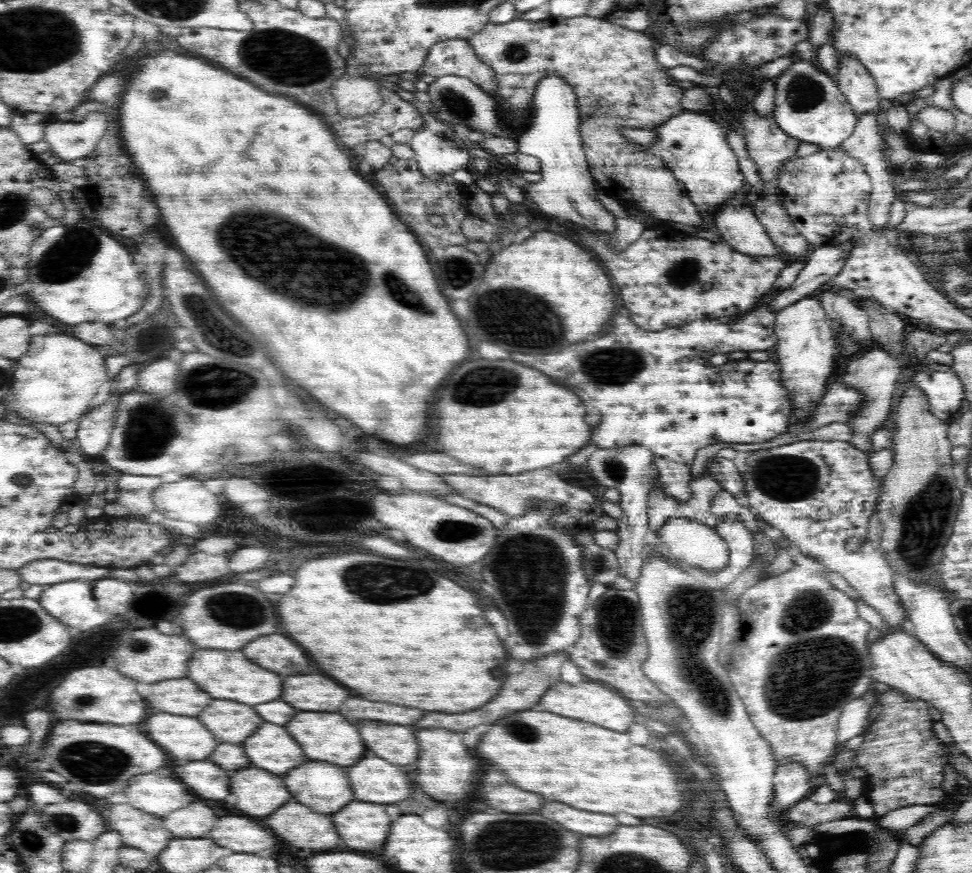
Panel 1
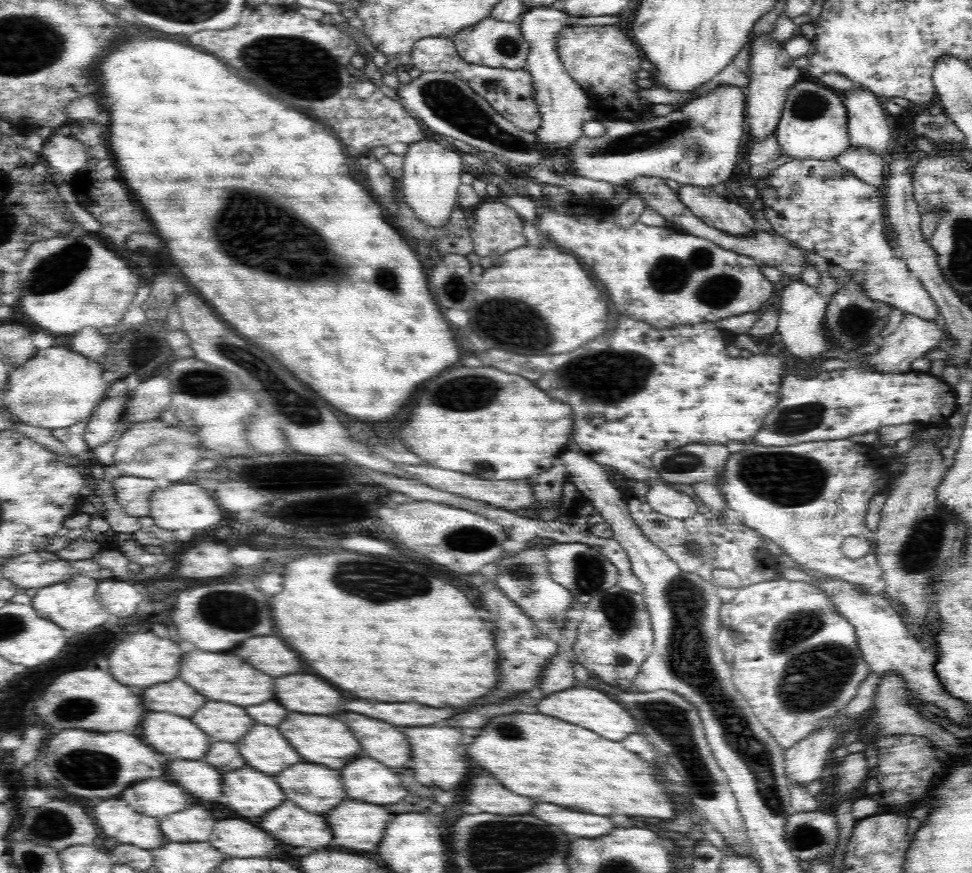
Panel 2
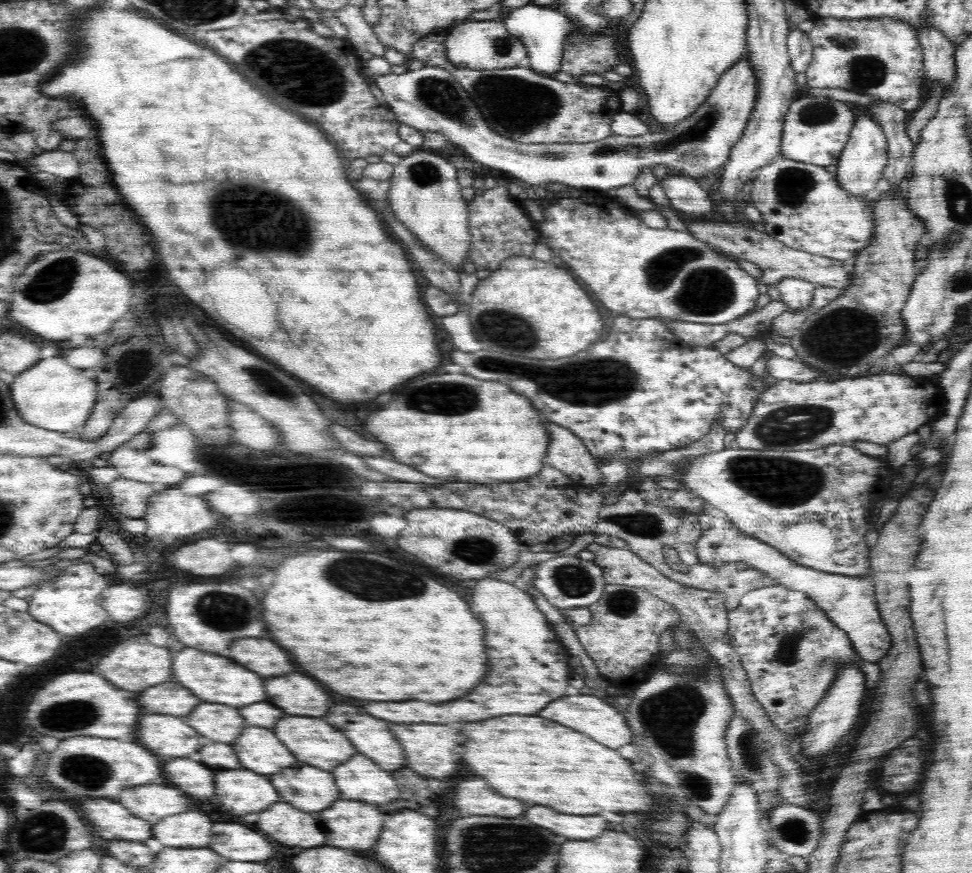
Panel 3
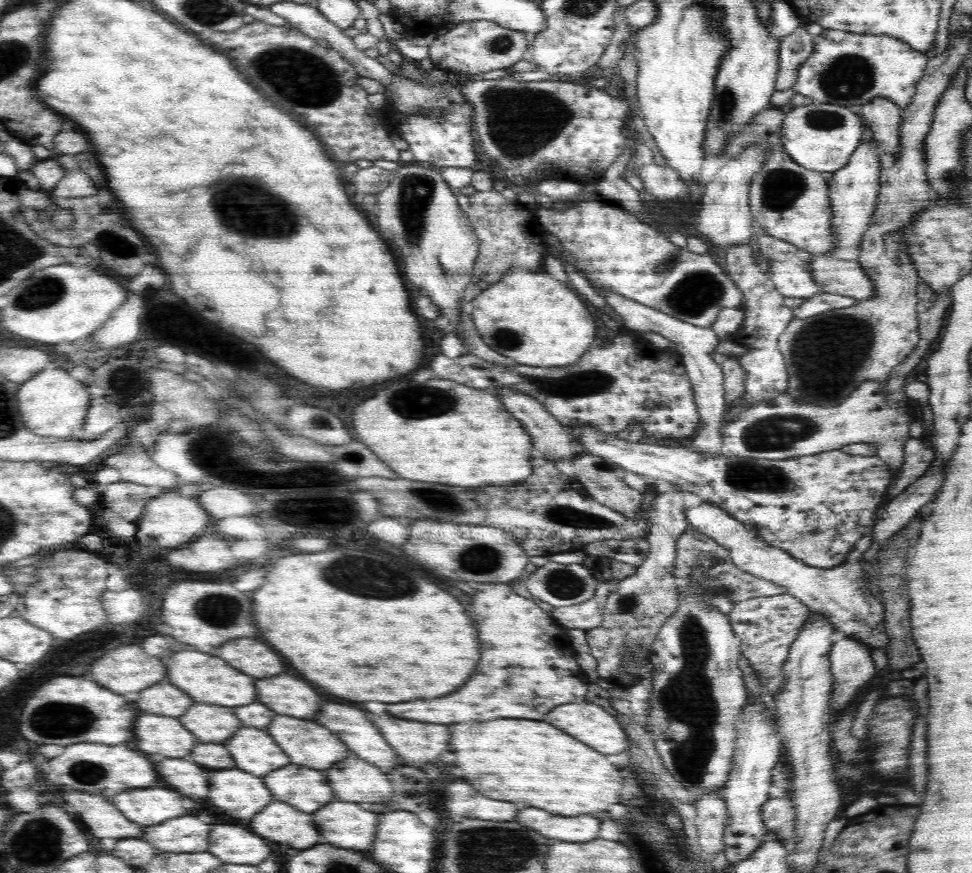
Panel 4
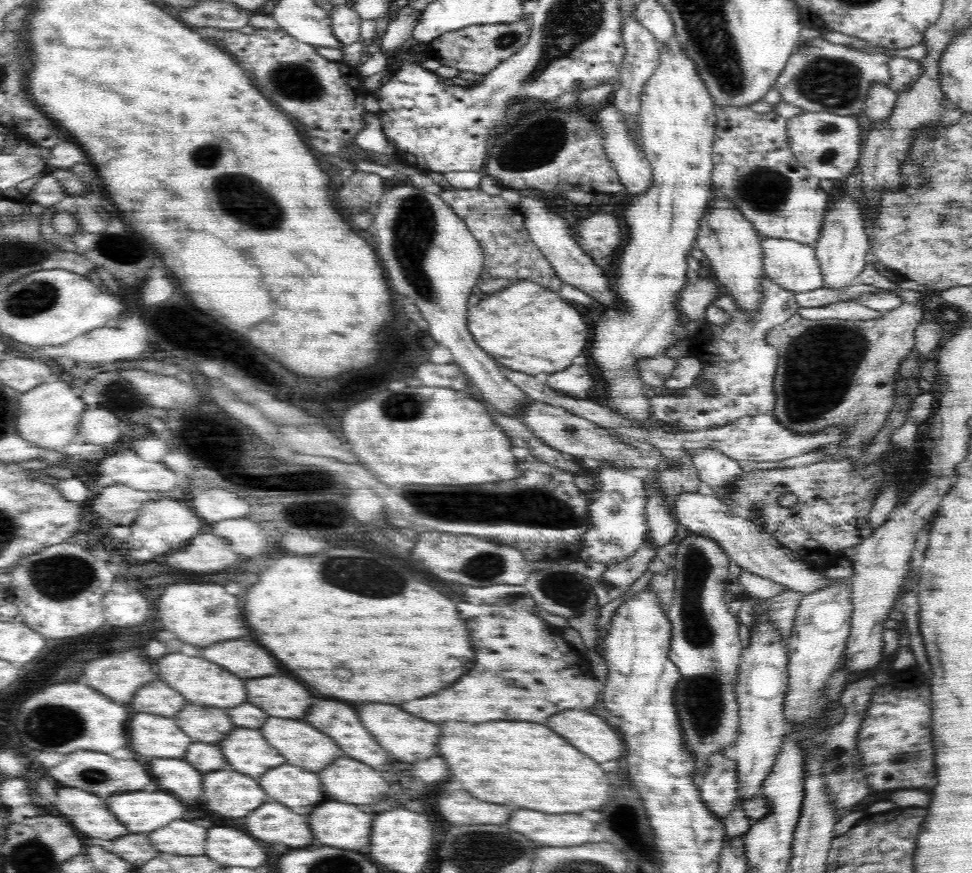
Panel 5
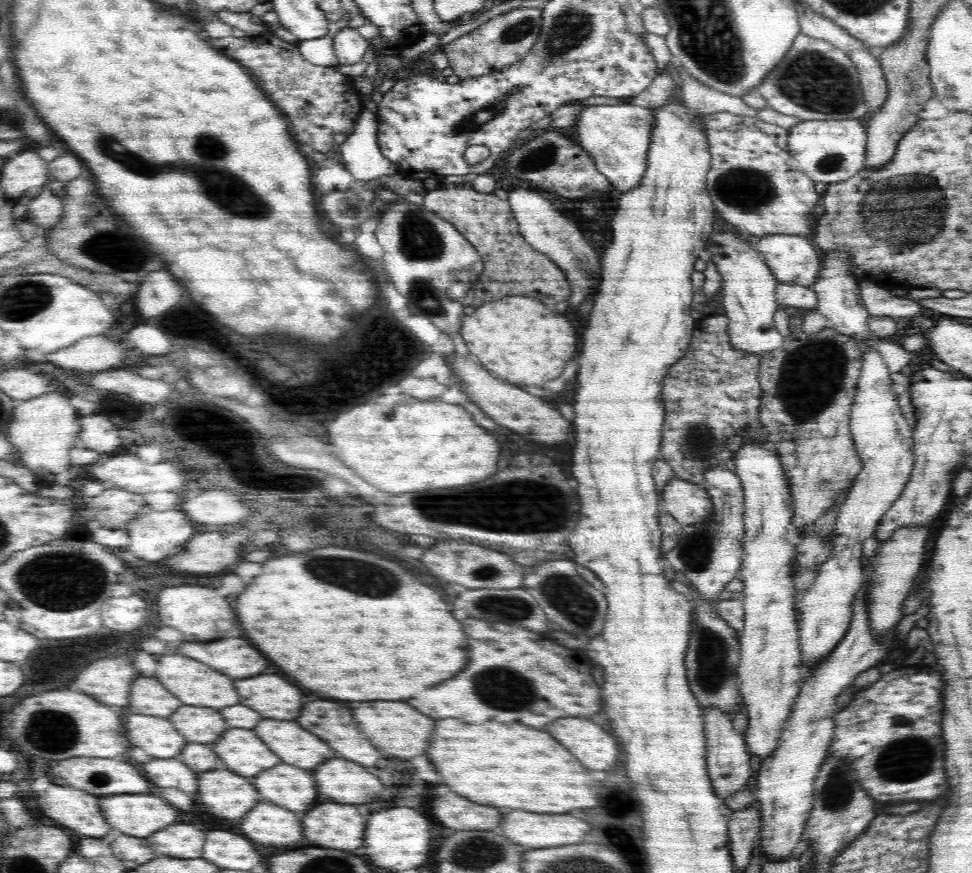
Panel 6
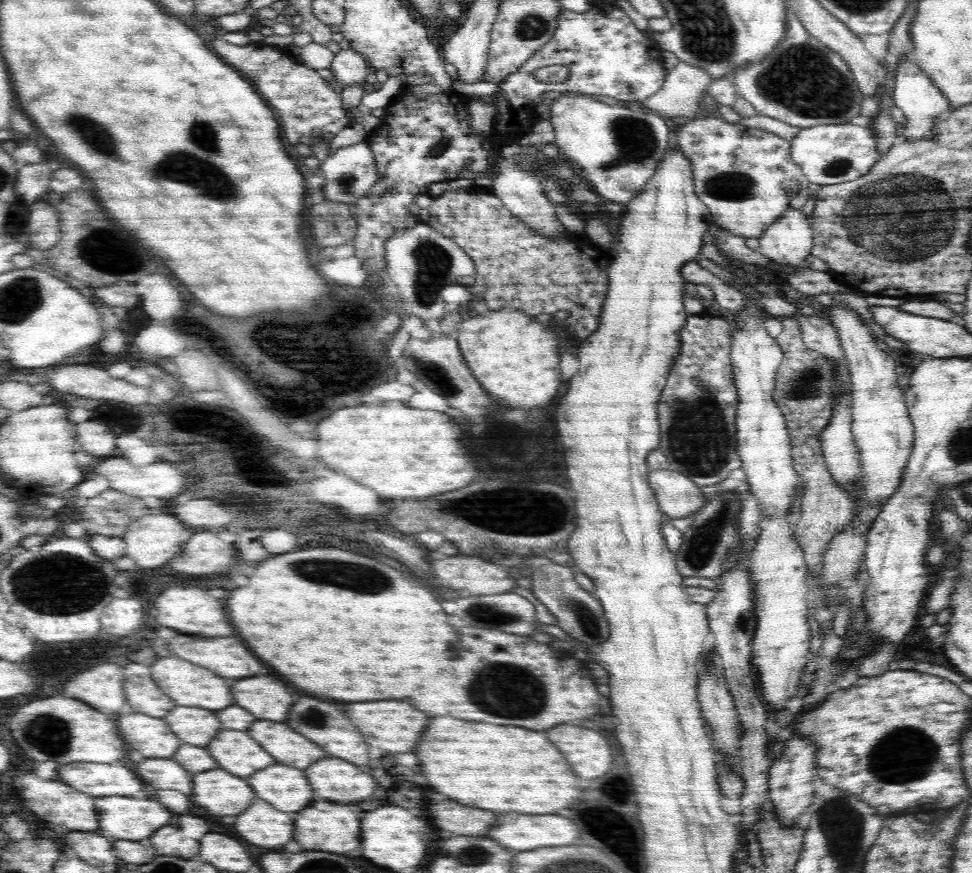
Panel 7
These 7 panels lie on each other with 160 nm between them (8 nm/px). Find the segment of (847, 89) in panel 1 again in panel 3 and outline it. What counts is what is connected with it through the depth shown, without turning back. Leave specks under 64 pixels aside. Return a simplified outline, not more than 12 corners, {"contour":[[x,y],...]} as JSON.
{"contour":[[871,116],[854,120],[837,162],[840,188],[874,195],[887,138]]}

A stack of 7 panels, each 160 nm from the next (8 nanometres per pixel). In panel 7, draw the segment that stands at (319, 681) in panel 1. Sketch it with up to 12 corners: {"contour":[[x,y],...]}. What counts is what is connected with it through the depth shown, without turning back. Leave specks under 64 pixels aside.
{"contour":[[272,676],[236,680],[234,700],[282,722],[300,694]]}

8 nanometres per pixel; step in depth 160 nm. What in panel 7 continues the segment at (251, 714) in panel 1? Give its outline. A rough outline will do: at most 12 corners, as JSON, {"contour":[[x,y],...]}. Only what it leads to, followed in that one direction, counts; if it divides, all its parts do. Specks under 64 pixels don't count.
{"contour":[[176,705],[164,719],[180,740],[206,746],[222,730],[214,712]]}

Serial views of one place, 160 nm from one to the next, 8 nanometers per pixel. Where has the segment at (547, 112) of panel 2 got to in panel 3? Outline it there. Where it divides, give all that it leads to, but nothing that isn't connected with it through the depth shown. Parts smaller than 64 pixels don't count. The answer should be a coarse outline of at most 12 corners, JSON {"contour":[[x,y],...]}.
{"contour":[[530,2],[502,20],[527,48],[527,65],[565,69],[573,24],[555,6]]}

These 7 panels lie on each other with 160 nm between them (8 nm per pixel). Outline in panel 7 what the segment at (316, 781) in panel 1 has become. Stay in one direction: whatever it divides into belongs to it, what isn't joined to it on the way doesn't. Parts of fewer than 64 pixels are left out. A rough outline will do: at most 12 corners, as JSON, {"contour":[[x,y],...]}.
{"contour":[[286,764],[258,770],[248,782],[282,812],[314,800],[304,770]]}

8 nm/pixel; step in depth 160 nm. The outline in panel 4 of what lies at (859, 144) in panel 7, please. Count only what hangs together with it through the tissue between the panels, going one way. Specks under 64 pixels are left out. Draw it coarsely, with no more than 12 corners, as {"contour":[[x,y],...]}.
{"contour":[[813,103],[785,110],[794,162],[844,168],[862,142],[858,111]]}

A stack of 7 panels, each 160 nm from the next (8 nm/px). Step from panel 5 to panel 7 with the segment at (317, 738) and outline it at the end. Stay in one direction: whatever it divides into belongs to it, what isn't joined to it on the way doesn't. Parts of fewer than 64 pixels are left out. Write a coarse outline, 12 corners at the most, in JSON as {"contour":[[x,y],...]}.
{"contour":[[282,722],[248,734],[278,762],[308,768],[328,756]]}

